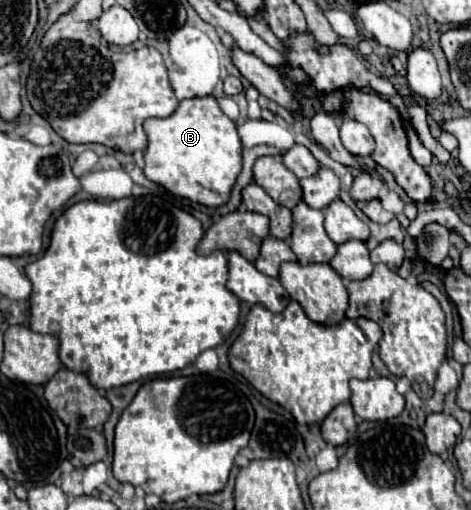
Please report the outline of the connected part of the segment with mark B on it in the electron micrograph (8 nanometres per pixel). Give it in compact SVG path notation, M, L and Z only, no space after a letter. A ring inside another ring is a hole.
M190 98L182 100L174 114L166 118L148 118L144 122L144 130L148 134L148 148L144 152L144 174L148 180L164 186L176 196L188 198L192 202L204 206L224 206L230 198L232 186L242 170L242 142L236 132L236 124L220 110L216 98Z

